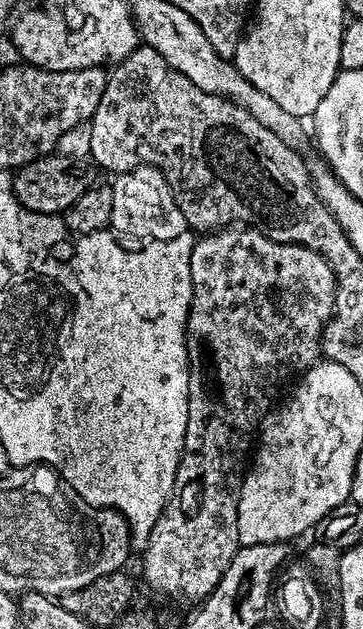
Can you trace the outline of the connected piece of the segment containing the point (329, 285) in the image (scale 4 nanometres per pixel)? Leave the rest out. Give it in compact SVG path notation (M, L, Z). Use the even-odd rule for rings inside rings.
M241 225L196 237L189 272L191 307L185 347L189 388L185 392L183 454L165 508L142 550L143 578L149 589L175 602L199 604L217 588L239 550L239 490L253 450L253 435L276 401L279 382L294 379L298 370L320 361L323 330L335 311L335 273L316 250L278 242L262 230Z

